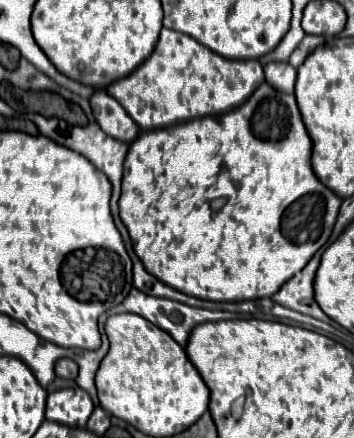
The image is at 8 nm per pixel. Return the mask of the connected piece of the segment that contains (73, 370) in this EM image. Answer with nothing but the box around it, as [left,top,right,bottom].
[56,359,78,379]

